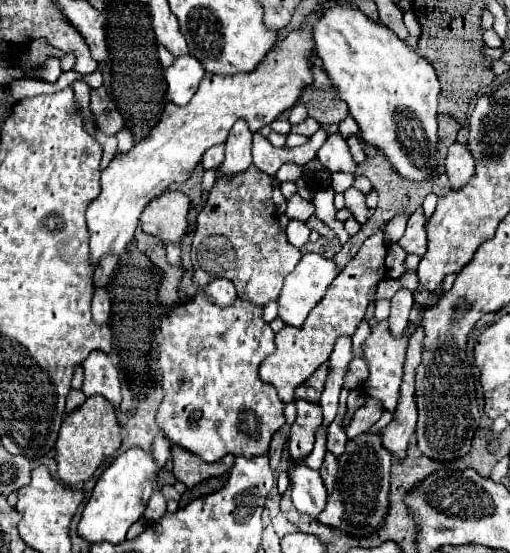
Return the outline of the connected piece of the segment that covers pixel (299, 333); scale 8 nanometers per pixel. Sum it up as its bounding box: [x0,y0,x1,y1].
[259,230,387,404]

